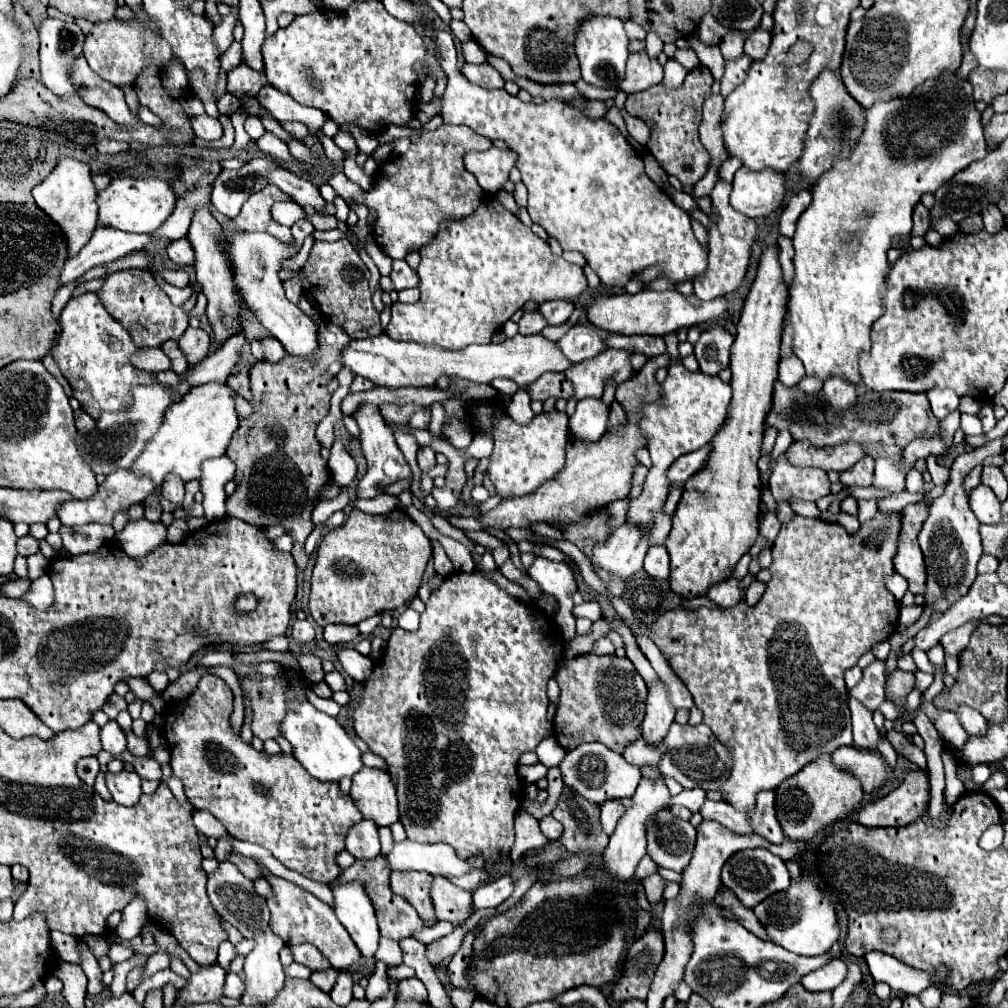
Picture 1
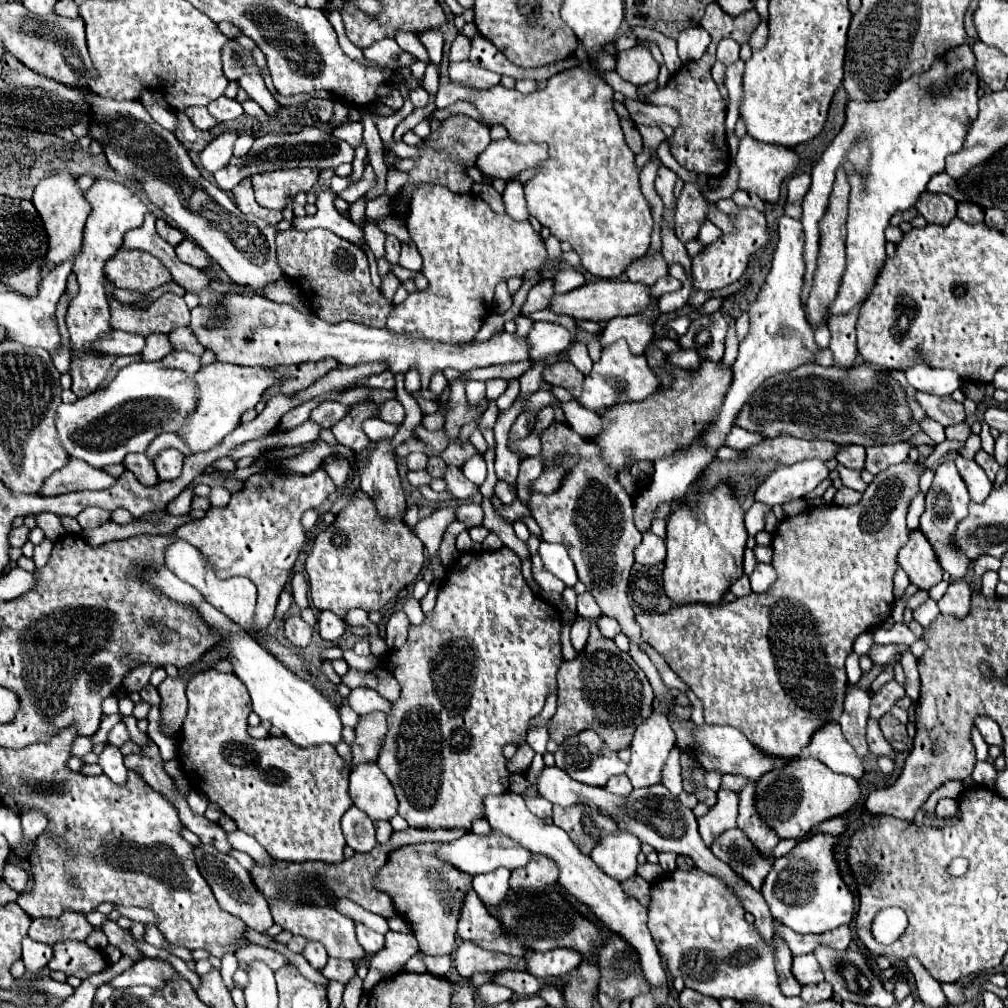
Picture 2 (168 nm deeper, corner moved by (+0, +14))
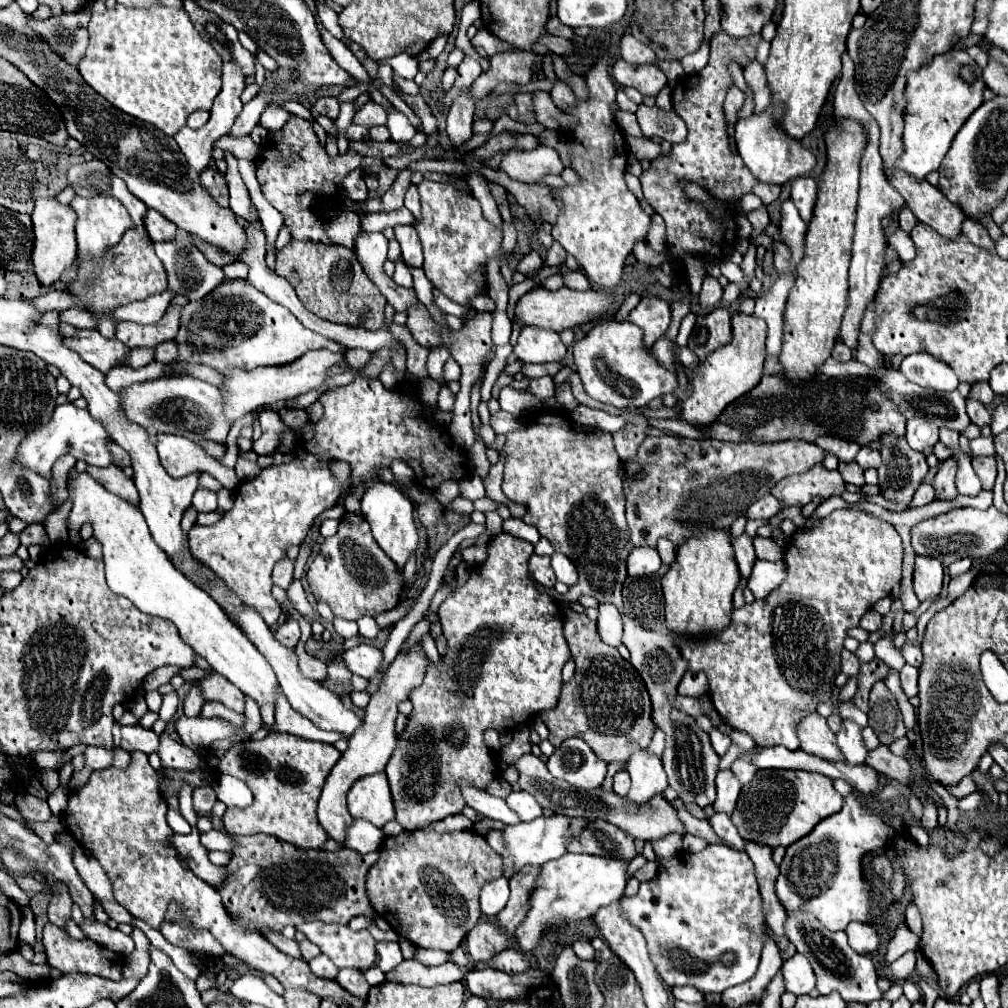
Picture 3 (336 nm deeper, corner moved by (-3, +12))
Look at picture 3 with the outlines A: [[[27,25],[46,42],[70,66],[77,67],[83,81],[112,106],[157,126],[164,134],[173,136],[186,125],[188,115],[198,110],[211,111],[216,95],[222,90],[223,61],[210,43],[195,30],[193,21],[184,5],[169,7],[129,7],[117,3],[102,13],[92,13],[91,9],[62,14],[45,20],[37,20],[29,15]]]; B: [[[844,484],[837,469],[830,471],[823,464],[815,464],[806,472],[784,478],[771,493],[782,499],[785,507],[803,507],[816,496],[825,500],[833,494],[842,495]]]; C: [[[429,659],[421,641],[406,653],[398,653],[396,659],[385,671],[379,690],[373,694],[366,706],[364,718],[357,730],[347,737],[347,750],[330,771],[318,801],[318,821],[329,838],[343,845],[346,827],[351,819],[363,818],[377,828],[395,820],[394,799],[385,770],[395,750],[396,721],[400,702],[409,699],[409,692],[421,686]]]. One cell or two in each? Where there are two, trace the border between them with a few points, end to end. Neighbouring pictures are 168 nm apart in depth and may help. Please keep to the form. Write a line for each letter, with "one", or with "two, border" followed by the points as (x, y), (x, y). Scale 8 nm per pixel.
A: two, border (91, 12), (87, 23), (87, 47), (77, 67)
B: one
C: two, border (382, 771), (360, 777), (347, 790), (346, 805), (352, 818)

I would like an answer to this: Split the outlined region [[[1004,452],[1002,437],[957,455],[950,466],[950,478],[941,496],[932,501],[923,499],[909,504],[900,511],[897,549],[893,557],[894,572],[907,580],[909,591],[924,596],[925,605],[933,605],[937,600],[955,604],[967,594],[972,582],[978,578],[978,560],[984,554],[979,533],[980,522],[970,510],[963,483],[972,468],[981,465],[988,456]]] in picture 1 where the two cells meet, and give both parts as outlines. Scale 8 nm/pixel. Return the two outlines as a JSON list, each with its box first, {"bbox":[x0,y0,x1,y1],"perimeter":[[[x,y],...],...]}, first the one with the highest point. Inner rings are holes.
[{"bbox":[918,437,1005,605],"perimeter":[[[1003,437],[991,440],[970,452],[965,451],[955,457],[950,466],[950,478],[943,494],[930,501],[930,512],[921,527],[918,544],[923,552],[926,565],[926,588],[923,596],[925,605],[935,604],[937,600],[947,600],[955,604],[971,589],[972,582],[978,578],[978,560],[983,553],[979,533],[980,522],[970,510],[969,497],[964,492],[964,479],[972,468],[981,465],[988,456],[1005,452]]]},{"bbox":[893,499,930,595],"perimeter":[[[925,499],[900,511],[897,549],[893,557],[894,572],[907,580],[908,590],[915,595],[923,595],[926,588],[926,565],[918,537],[929,512],[930,501]]]}]

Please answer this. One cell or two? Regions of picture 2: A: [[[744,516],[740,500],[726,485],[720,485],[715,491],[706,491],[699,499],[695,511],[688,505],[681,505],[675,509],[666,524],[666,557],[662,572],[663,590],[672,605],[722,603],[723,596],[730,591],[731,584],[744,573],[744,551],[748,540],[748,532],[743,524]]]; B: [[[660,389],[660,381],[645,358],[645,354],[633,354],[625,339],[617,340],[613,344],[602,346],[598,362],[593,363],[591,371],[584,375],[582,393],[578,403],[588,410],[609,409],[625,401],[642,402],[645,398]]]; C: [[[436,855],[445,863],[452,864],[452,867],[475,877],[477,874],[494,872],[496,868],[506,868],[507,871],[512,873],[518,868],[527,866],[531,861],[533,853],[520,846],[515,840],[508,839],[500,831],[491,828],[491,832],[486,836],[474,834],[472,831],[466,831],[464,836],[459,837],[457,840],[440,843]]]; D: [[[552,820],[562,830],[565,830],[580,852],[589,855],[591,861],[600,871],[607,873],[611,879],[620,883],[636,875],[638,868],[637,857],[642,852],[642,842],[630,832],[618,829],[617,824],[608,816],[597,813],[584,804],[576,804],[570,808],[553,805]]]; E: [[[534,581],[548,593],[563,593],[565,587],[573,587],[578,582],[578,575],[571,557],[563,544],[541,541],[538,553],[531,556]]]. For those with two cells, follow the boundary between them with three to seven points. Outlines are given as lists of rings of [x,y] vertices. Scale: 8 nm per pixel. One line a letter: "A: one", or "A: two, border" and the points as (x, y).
A: one
B: one
C: one
D: two, border (618, 830), (611, 832), (601, 839), (589, 854)
E: two, border (538, 552), (543, 566), (558, 577), (565, 586)

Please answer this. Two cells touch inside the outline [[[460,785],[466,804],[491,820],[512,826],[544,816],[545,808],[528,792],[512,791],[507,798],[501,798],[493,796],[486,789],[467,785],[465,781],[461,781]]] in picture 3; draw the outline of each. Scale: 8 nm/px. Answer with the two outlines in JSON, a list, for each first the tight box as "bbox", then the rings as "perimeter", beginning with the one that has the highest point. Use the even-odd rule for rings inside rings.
[{"bbox":[461,781,521,826],"perimeter":[[[461,781],[461,792],[466,799],[466,804],[491,820],[500,821],[508,826],[518,825],[521,818],[510,809],[505,798],[493,796],[488,791],[467,785],[465,781]]]},{"bbox":[506,791,544,823],"perimeter":[[[525,791],[510,793],[506,799],[510,809],[521,818],[521,823],[527,823],[544,816],[544,807],[536,801],[532,794]]]}]

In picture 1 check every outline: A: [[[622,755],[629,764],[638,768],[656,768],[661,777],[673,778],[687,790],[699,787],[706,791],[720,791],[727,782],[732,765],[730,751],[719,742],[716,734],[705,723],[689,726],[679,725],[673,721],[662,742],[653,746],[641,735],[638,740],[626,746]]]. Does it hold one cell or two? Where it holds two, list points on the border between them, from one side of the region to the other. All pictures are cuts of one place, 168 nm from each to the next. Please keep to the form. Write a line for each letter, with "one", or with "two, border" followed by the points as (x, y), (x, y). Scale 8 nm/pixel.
A: one

